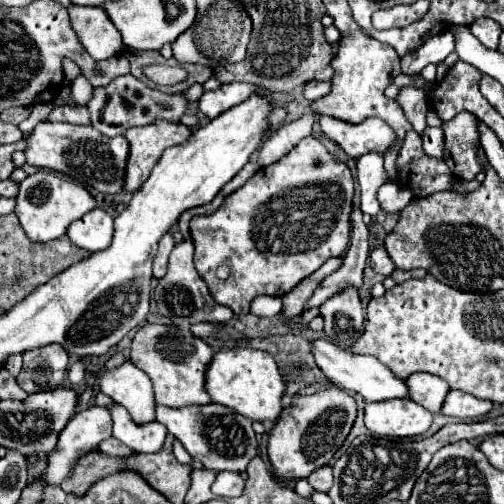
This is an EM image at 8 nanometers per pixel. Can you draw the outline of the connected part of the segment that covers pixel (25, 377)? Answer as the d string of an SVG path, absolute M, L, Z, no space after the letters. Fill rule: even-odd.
M47 345L43 349L31 349L23 353L23 369L17 375L17 383L27 393L49 391L61 387L67 375L69 355L59 345Z

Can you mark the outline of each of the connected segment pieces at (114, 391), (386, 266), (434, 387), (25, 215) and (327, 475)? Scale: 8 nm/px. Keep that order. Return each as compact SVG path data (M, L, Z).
M131 361L115 369L95 367L93 377L101 393L109 395L115 403L123 405L135 423L149 423L155 419L155 399L149 377Z
M379 245L379 247L375 247L375 249L371 251L369 263L371 263L373 271L379 273L379 275L383 275L383 277L389 277L389 275L395 271L395 265L393 265L393 261L389 259L389 255L387 255L387 251L385 251L383 245Z
M413 373L405 379L405 383L409 387L409 397L431 413L441 409L441 403L449 391L449 385L431 373Z
M39 169L37 173L25 177L19 183L19 195L15 201L17 201L15 215L19 217L19 223L25 231L25 235L35 243L59 239L61 235L65 235L71 221L83 217L97 205L95 199L91 197L91 193L83 185L71 183L71 181L55 175L53 171L45 171L45 169Z
M325 465L325 467L319 467L319 469L315 469L315 473L311 473L309 477L307 477L307 481L311 483L311 487L315 489L315 491L329 491L329 487L331 487L331 483L333 483L333 471L331 471L331 467L329 465Z

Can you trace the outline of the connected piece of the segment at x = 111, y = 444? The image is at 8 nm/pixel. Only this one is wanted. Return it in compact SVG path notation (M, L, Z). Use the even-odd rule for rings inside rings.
M109 437L107 441L103 441L101 443L101 451L109 453L109 455L117 455L117 457L127 457L127 455L133 453L127 445L123 445L121 441L117 441L115 437Z

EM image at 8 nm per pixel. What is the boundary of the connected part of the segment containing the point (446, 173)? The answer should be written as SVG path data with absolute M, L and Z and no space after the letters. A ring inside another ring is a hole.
M409 131L405 135L403 147L397 157L399 179L407 187L419 187L421 195L427 197L435 191L449 191L455 181L443 159L431 159L421 149L421 137L417 131Z

